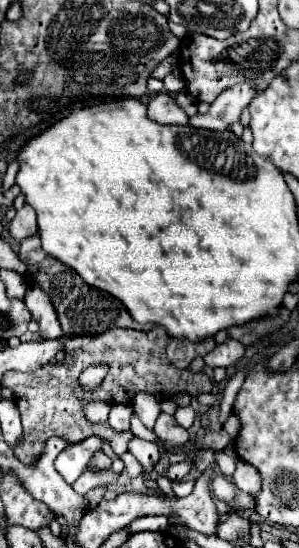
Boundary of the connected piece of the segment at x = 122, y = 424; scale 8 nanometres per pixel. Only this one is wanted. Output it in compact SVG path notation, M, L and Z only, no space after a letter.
M112 405L108 423L110 423L110 427L114 427L114 431L128 431L130 429L130 417L132 417L130 405Z

